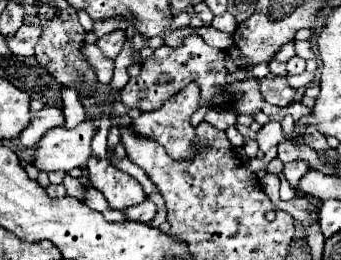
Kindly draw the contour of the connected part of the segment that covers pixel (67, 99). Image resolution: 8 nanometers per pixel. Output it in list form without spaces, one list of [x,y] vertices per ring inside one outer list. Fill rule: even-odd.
[[[63,88],[65,127],[73,129],[86,118],[86,112],[75,88]]]

